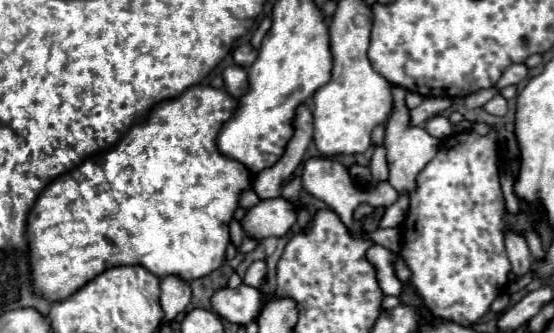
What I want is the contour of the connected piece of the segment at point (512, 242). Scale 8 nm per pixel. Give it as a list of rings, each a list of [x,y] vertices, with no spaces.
[[[505,228],[503,234],[505,234],[505,248],[507,248],[509,262],[513,266],[513,274],[515,276],[527,274],[531,266],[531,252],[529,252],[525,238],[519,232],[515,232],[513,228]]]

